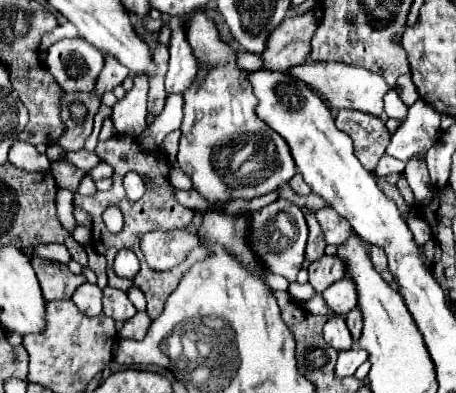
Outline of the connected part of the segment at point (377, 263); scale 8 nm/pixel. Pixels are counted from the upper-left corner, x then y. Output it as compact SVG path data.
M370 245L370 259L372 259L372 265L374 265L374 269L384 277L384 281L392 281L394 277L392 277L392 273L390 273L390 269L388 269L388 259L386 259L386 253L384 253L384 249L382 247L378 247L378 245Z

